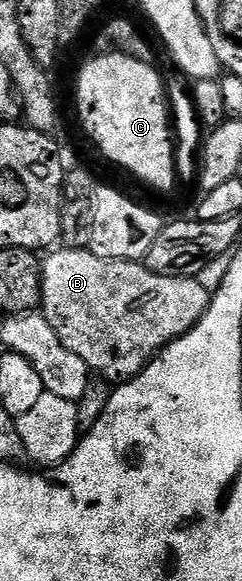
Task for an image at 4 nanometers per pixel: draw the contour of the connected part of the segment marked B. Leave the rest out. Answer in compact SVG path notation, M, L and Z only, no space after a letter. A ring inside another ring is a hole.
M58 247L47 252L40 261L40 312L42 316L48 319L52 331L56 331L60 343L64 343L64 347L68 347L68 351L72 351L72 355L80 355L80 359L84 359L84 363L90 368L91 374L98 376L99 373L104 380L114 381L113 383L125 383L132 380L145 369L147 363L159 351L171 345L176 338L183 337L206 313L207 307L210 306L211 296L212 293L200 285L197 277L156 275L152 270L146 268L145 264L136 261L105 261L100 255L90 252L89 248Z

